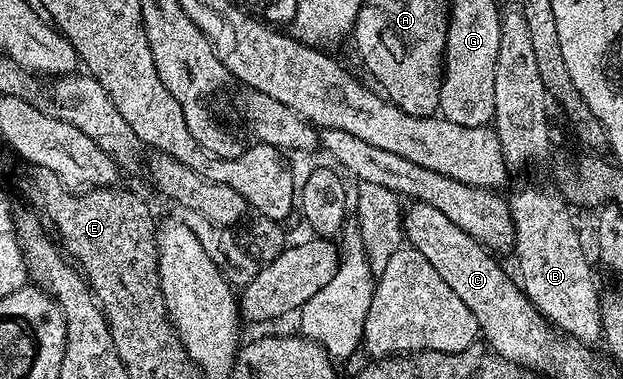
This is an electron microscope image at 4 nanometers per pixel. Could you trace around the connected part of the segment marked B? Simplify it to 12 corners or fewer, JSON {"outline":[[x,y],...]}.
{"outline":[[558,188],[509,197],[519,283],[561,333],[594,346],[603,303]]}

